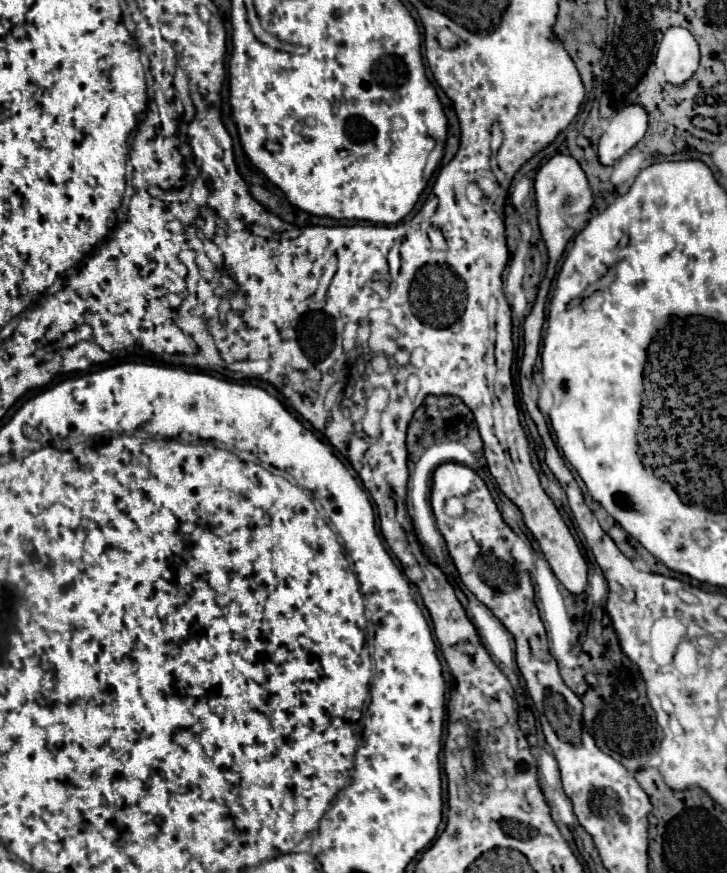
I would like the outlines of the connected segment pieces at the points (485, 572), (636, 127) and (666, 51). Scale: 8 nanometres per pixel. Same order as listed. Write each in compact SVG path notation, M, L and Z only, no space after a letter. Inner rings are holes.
M448 462L448 464L442 464L434 470L432 474L432 490L430 490L430 502L432 502L432 510L434 510L434 516L436 516L436 524L438 524L438 530L442 532L444 540L446 540L446 546L448 546L448 552L458 568L458 574L460 580L464 582L464 586L482 602L486 604L492 614L508 628L508 632L514 636L516 640L516 662L518 662L518 668L520 668L520 674L524 676L526 680L526 688L528 688L528 694L530 698L534 700L534 706L540 710L542 714L542 705L544 702L545 691L550 688L554 692L558 692L564 696L564 699L568 704L575 709L575 712L582 714L583 704L576 696L576 694L564 684L560 674L558 674L558 664L550 652L548 652L548 642L546 642L546 630L542 626L542 620L538 616L538 608L534 604L534 588L532 588L532 580L530 580L530 574L524 572L522 568L518 568L514 564L514 560L510 558L510 548L516 540L516 534L510 530L510 526L502 520L486 484L482 482L482 478L470 470L468 466L462 466L462 464L456 464L456 462ZM448 498L460 498L466 506L466 510L472 514L472 518L468 516L460 516L460 518L452 518L444 512L444 504Z
M628 106L610 120L606 134L598 144L598 160L602 166L612 166L646 134L648 114L642 106Z
M670 28L666 30L658 52L656 52L656 68L664 74L670 84L684 84L698 70L698 44L694 36L686 28Z

